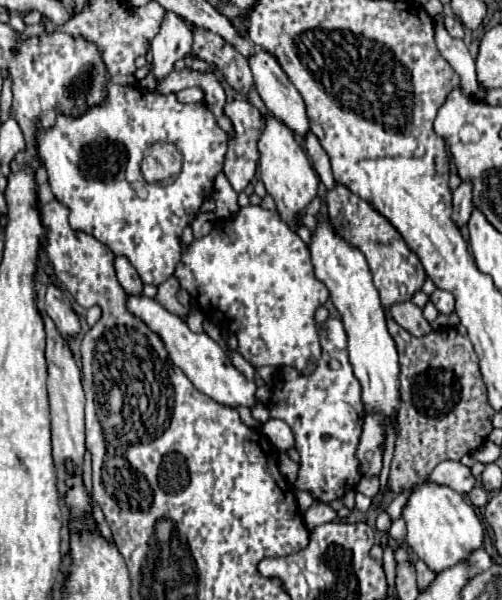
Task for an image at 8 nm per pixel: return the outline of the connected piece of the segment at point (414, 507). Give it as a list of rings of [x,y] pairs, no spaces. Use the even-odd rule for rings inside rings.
[[[433,482],[415,486],[403,506],[401,518],[407,524],[405,542],[433,572],[441,572],[465,560],[473,548],[483,546],[483,526],[473,506],[465,500],[465,496],[457,494],[449,486],[439,486]]]

